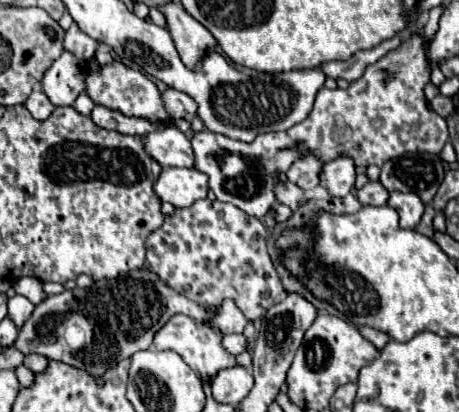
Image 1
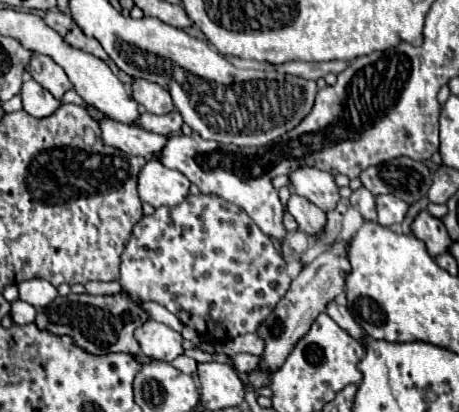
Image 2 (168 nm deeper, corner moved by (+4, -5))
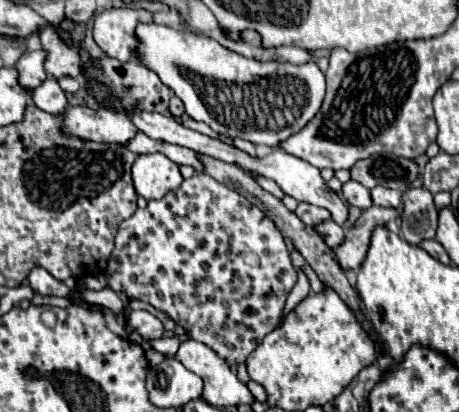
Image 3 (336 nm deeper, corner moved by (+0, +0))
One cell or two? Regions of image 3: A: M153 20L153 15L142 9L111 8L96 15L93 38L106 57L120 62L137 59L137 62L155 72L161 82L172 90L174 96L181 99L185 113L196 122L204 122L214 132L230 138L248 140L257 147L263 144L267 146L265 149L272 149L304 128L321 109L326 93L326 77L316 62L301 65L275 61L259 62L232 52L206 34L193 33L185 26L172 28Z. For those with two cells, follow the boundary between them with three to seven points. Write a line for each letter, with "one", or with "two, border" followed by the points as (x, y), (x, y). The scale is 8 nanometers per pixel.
A: two, border (152, 21), (141, 21), (133, 30), (136, 39), (136, 46), (132, 52), (134, 58)

